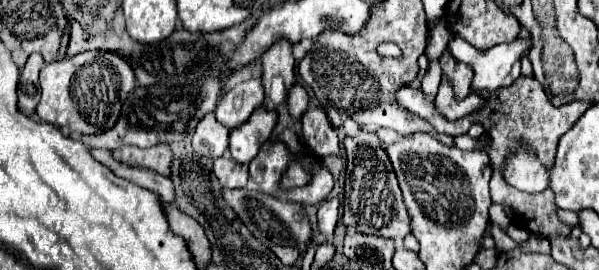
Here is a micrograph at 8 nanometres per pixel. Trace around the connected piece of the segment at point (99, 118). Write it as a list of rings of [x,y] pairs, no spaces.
[[[84,52],[46,64],[40,72],[40,102],[36,114],[42,122],[58,128],[68,126],[72,134],[100,134],[110,130],[118,116],[122,102],[134,90],[136,78],[130,64],[112,52]]]

